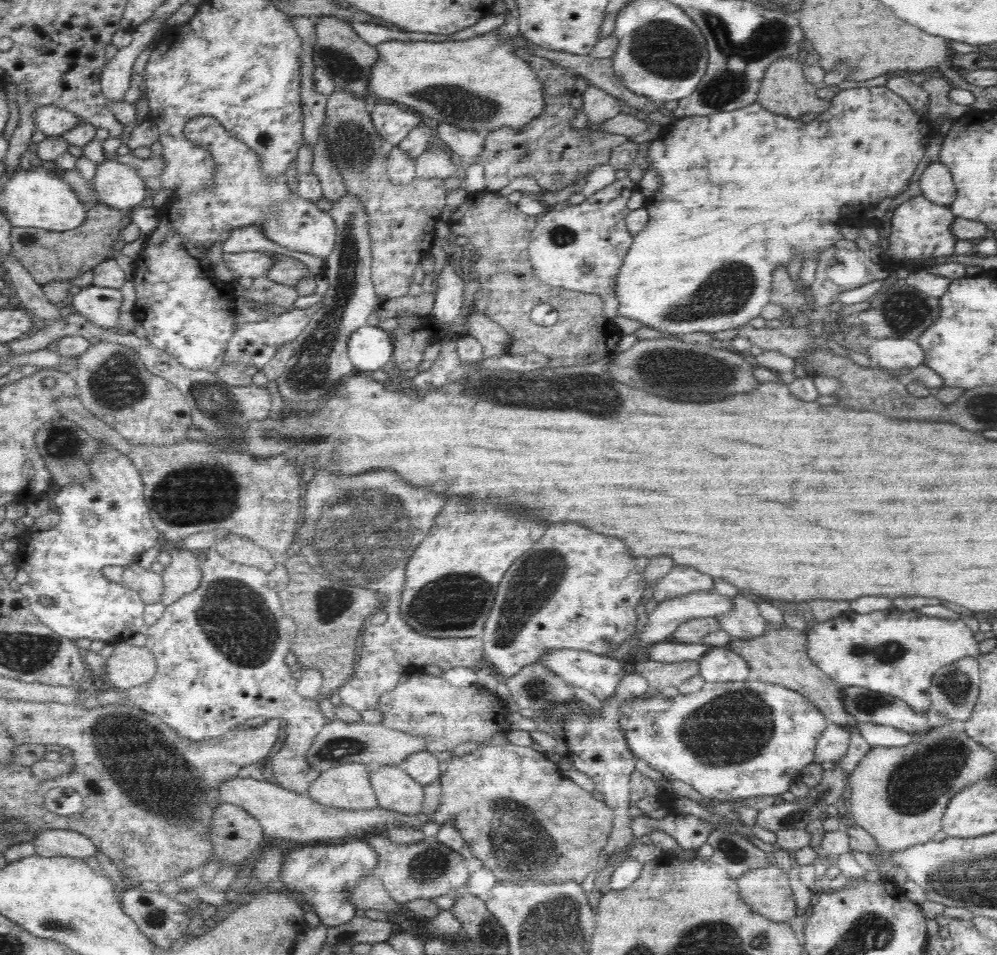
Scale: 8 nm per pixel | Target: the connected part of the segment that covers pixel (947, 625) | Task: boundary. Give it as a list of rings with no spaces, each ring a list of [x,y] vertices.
[[[886,608],[869,614],[849,611],[806,632],[807,654],[818,668],[842,687],[857,686],[884,693],[902,699],[914,711],[928,715],[931,710],[929,688],[932,686],[932,676],[939,668],[952,662],[965,657],[978,658],[979,643],[974,640],[974,635],[960,619],[932,618],[920,612],[900,612],[896,608]]]

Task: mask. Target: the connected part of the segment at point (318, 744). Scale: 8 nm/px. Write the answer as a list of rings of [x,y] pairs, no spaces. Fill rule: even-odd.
[[[339,719],[328,722],[316,735],[305,759],[308,766],[318,772],[334,768],[344,763],[360,763],[369,766],[399,765],[411,754],[428,750],[427,736],[412,736],[404,732],[386,730],[381,725],[363,721],[348,723]]]

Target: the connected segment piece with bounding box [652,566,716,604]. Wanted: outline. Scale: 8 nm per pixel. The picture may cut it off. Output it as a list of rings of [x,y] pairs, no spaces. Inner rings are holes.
[[[674,566],[667,576],[655,583],[652,600],[660,604],[690,592],[708,592],[714,590],[715,582],[714,577],[702,574],[690,566]]]

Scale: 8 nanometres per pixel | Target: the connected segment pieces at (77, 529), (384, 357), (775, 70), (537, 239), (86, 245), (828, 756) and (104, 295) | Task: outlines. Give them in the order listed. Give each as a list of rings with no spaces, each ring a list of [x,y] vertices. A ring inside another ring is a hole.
[[[100,442],[100,452],[90,462],[90,478],[80,484],[59,486],[53,492],[51,505],[59,514],[59,523],[47,531],[22,532],[18,537],[14,565],[26,571],[30,582],[20,586],[30,609],[57,637],[68,639],[102,640],[105,643],[126,642],[130,636],[145,628],[144,610],[147,606],[134,590],[105,578],[102,568],[106,566],[128,566],[137,563],[145,550],[158,547],[162,534],[154,528],[148,505],[144,498],[144,487],[140,472],[134,463],[119,450]]]
[[[362,325],[350,333],[347,353],[356,371],[372,373],[392,360],[394,343],[380,327]]]
[[[793,54],[781,56],[768,65],[761,79],[757,103],[773,114],[780,114],[798,120],[804,114],[822,114],[831,106],[828,100],[822,100],[816,94],[817,88],[814,84],[806,81],[803,73],[803,65],[799,55]]]
[[[628,177],[616,179],[580,204],[569,204],[559,210],[549,208],[537,216],[527,251],[538,279],[553,287],[597,294],[603,300],[604,315],[611,319],[618,315],[620,301],[614,293],[616,276],[633,242],[624,218],[631,211],[628,209],[630,195],[637,190],[638,184]]]
[[[99,203],[88,208],[82,226],[74,230],[56,232],[35,227],[13,228],[12,254],[44,292],[46,282],[70,282],[108,259],[108,252],[122,238],[124,220],[121,209]]]
[[[830,725],[820,735],[815,748],[814,762],[834,764],[840,762],[848,752],[850,733],[838,725]]]
[[[91,284],[80,289],[78,294],[72,296],[73,307],[78,313],[84,315],[98,330],[116,331],[120,333],[119,311],[122,306],[122,292],[116,288],[104,288]]]

